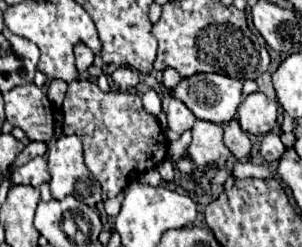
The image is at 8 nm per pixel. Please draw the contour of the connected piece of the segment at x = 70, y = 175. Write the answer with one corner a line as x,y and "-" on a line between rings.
62,135
56,141
52,141
48,145
46,157
48,157
48,173
52,177
50,179
50,191
52,191
54,199
64,199
66,195
72,195
72,197
76,197
78,201
84,201
90,207
96,207
96,203
102,201
102,197
100,197
100,183
92,177
92,173
84,165
82,141
76,135
70,135
70,137

